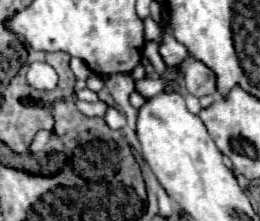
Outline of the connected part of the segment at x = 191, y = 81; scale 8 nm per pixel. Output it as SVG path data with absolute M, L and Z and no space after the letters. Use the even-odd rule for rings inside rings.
M190 59L184 69L184 83L186 83L188 93L194 97L204 97L204 95L216 93L214 73L204 63L194 61L194 59Z

